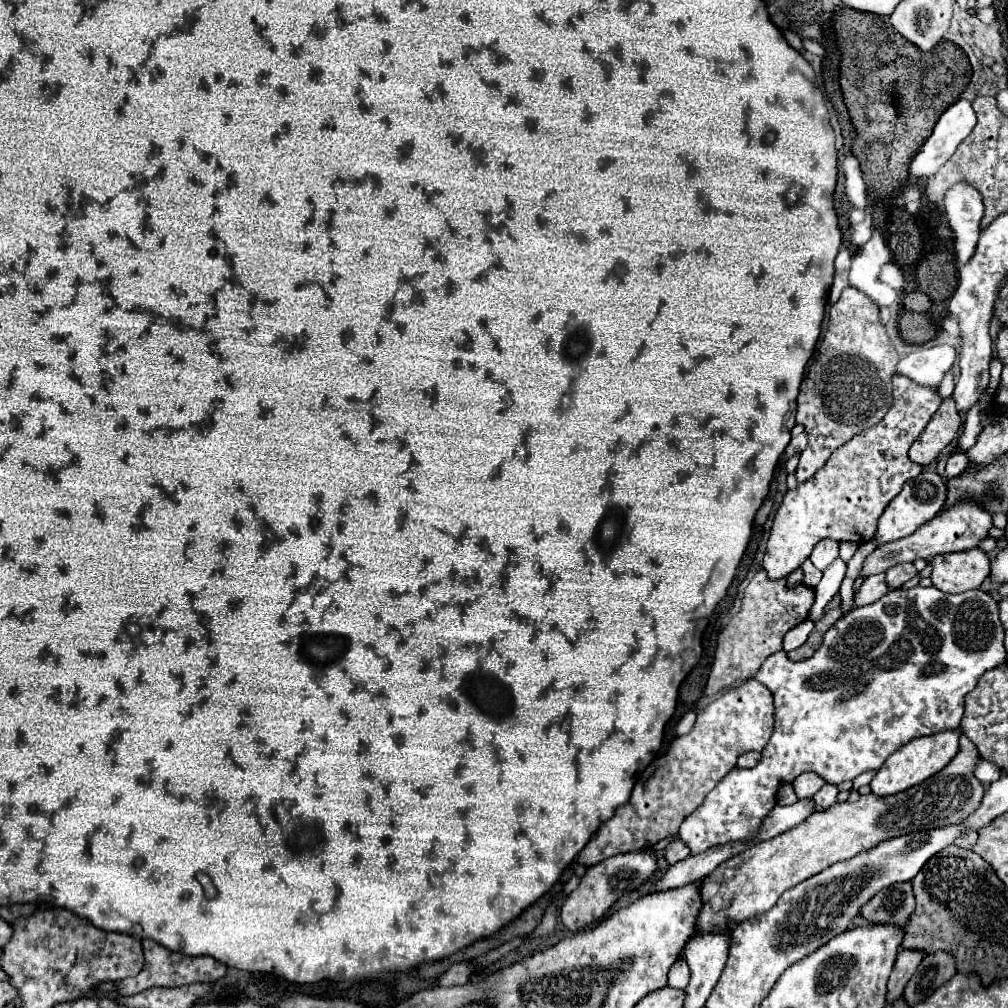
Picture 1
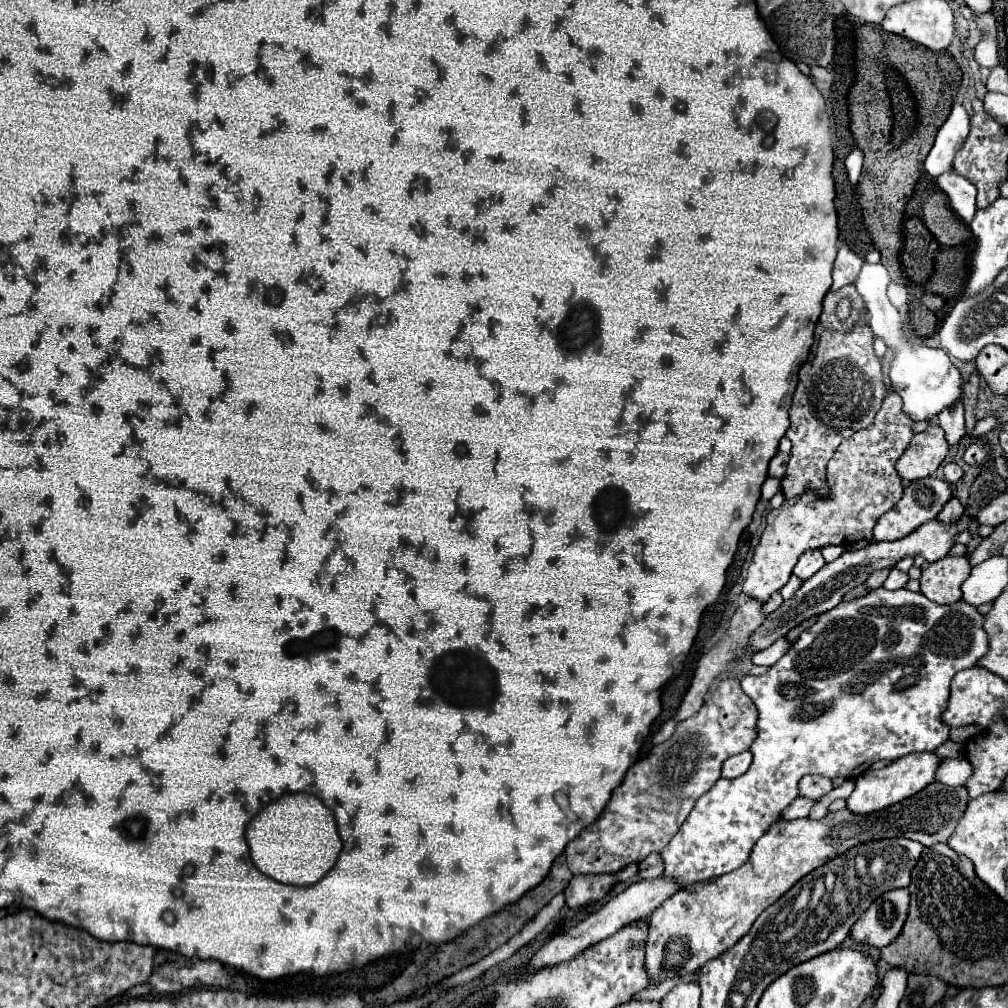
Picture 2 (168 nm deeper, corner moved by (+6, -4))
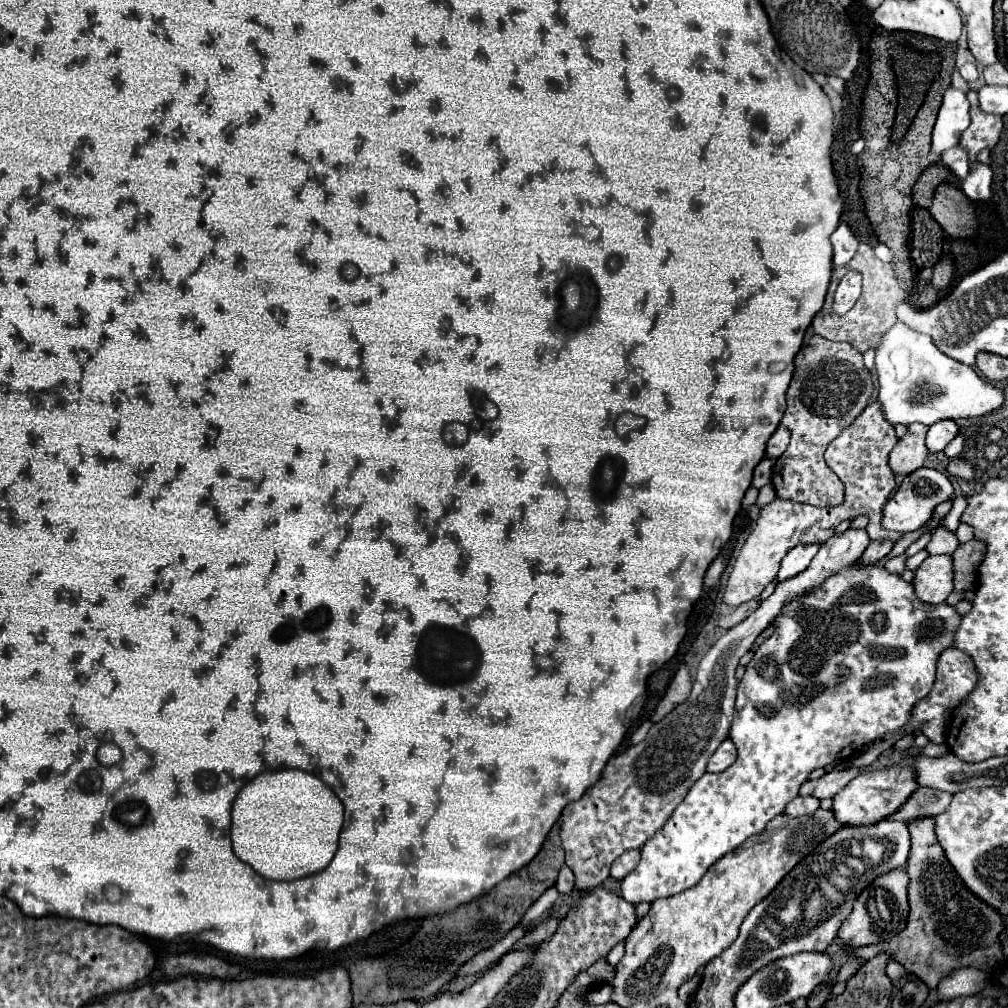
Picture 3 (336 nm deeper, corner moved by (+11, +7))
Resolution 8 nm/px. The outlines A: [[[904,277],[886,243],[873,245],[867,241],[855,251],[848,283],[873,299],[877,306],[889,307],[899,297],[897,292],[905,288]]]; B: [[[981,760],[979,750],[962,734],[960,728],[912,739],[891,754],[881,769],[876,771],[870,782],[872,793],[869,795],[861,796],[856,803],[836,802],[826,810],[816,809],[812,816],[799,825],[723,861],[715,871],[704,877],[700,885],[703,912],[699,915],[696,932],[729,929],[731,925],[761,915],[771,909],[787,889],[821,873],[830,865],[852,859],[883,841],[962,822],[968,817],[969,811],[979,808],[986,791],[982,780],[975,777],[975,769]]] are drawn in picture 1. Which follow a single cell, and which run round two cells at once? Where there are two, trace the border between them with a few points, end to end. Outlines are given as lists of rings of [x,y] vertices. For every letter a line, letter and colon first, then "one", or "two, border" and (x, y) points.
A: two, border (891, 260), (881, 267), (878, 275), (897, 291)
B: two, border (962, 734), (959, 738), (958, 751), (936, 773), (892, 795), (880, 796), (871, 793)

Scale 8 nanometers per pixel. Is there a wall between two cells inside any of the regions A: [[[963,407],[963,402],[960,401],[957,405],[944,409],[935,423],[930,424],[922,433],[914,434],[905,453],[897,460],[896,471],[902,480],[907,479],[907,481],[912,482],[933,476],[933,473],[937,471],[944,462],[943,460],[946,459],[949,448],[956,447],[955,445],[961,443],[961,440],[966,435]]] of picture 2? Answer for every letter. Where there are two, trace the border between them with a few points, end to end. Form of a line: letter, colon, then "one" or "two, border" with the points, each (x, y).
A: two, border (936, 421), (944, 432), (944, 438), (949, 447)

